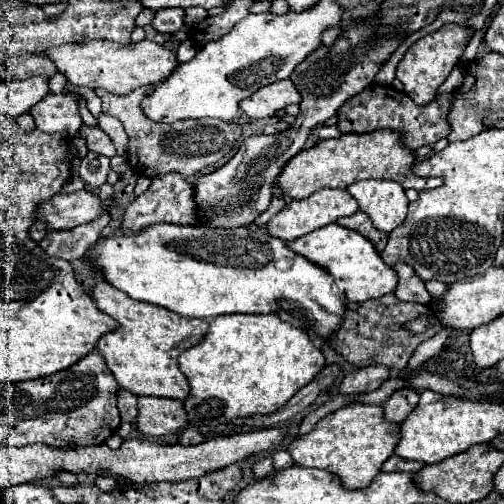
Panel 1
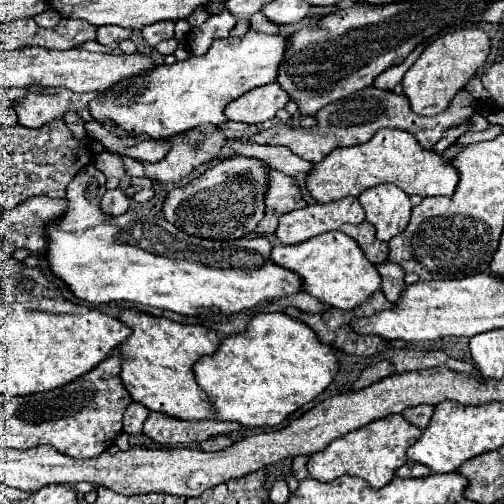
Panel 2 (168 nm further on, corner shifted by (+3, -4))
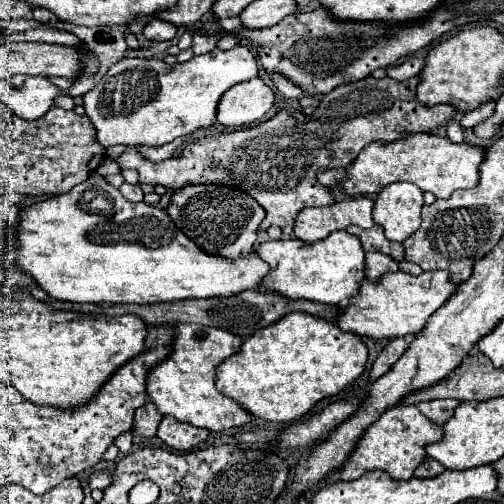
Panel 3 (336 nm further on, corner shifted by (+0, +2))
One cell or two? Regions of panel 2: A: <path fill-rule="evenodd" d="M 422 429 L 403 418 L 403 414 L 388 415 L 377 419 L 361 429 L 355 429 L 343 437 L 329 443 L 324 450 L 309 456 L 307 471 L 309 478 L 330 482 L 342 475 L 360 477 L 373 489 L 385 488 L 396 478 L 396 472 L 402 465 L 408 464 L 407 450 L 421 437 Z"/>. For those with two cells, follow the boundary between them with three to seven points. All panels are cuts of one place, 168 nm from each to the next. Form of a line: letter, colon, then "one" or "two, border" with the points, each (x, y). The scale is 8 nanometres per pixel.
A: one

